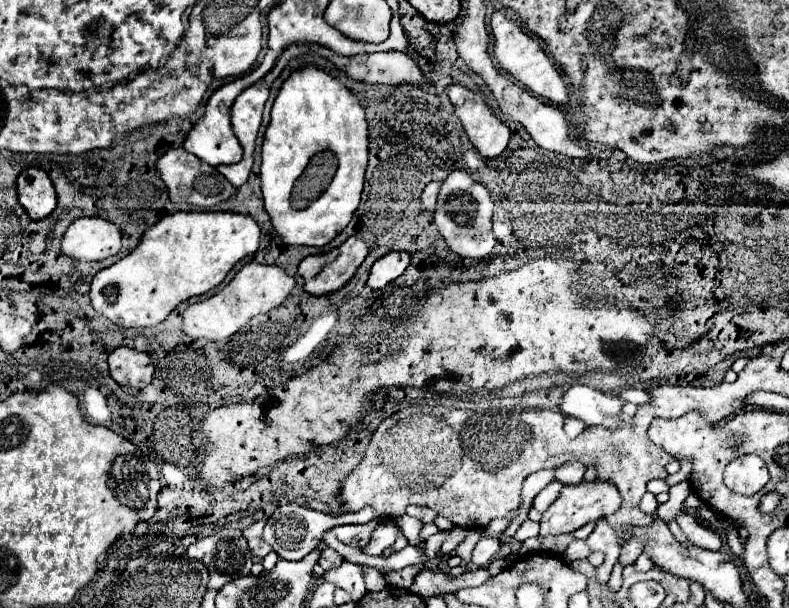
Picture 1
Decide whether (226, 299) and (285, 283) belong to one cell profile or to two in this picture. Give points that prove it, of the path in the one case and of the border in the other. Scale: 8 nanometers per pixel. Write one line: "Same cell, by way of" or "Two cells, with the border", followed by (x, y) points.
Same cell, by way of (229, 296)

